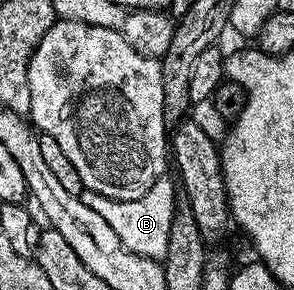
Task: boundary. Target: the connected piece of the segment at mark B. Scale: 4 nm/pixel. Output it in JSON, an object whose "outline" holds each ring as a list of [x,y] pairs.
{"outline":[[[167,176],[159,178],[157,184],[153,184],[153,188],[149,188],[149,192],[145,192],[145,196],[141,196],[141,200],[117,201],[88,189],[84,189],[79,197],[83,204],[93,208],[109,224],[110,228],[117,232],[124,244],[133,253],[163,260],[167,257],[169,230],[173,224],[177,205],[177,199],[175,199],[177,186],[176,183],[174,186],[169,179],[170,177]]]}

